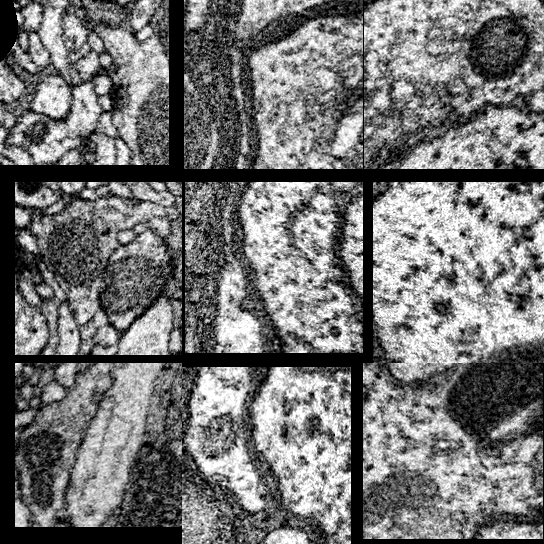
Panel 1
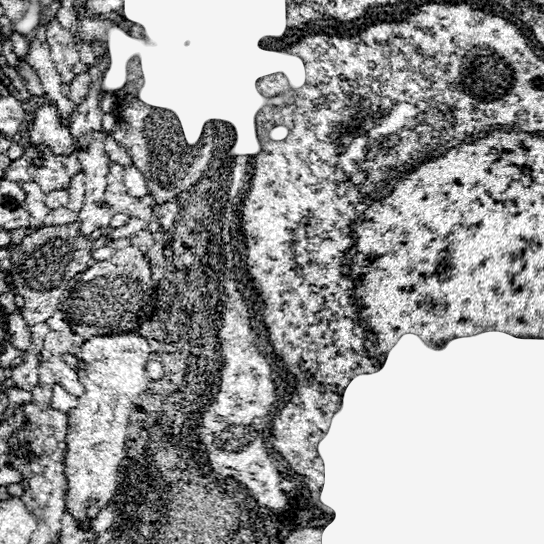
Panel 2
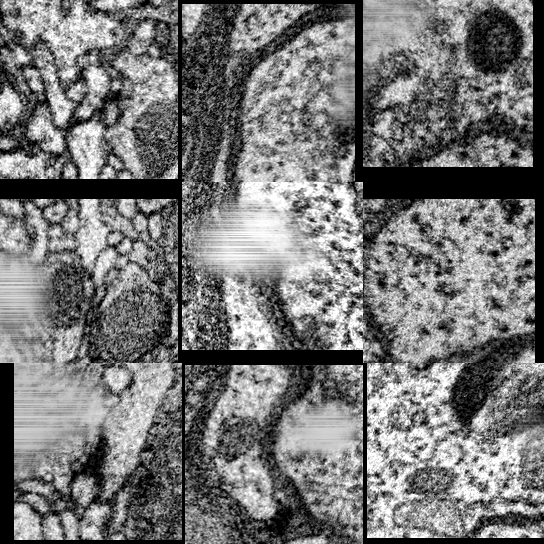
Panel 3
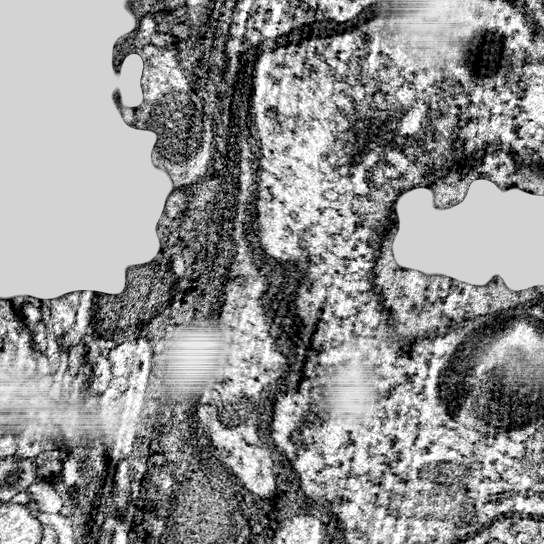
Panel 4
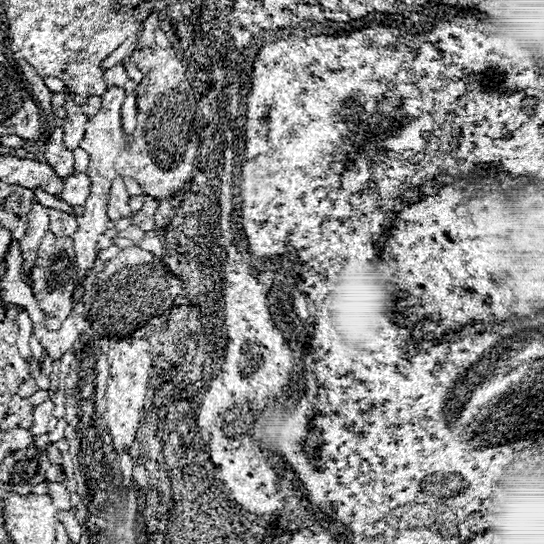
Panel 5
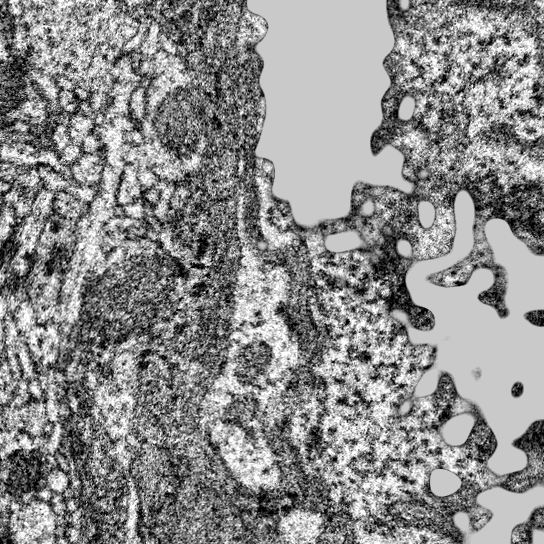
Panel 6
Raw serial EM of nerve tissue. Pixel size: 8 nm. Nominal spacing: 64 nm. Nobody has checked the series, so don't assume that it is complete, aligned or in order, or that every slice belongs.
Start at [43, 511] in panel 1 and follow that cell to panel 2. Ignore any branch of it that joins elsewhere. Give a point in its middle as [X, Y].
[36, 455]

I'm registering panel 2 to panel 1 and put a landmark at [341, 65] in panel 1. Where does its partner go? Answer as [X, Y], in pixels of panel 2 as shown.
[336, 80]

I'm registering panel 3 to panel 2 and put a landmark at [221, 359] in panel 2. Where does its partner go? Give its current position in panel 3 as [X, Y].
[223, 326]

